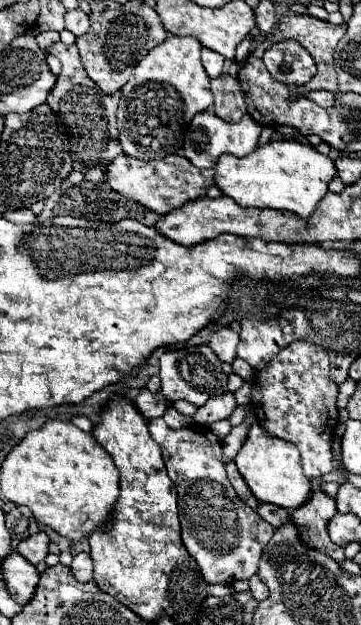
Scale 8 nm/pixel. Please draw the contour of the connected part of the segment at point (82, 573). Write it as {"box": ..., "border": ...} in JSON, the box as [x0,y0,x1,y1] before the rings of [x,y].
{"box":[70,552,94,582],"border":[[[86,552],[76,554],[70,568],[72,568],[74,576],[76,576],[80,582],[90,582],[90,580],[92,580],[92,574],[94,574],[94,570],[92,570],[92,568],[94,568],[94,562],[92,562],[90,554],[86,554]]]}

